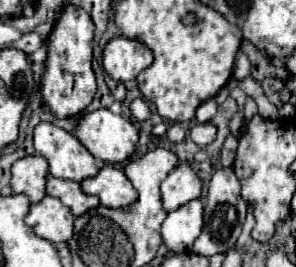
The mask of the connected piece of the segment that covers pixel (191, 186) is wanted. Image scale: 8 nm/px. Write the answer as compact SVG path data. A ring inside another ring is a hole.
M189 163L175 167L161 183L161 201L167 213L179 209L181 205L193 199L199 199L199 195L201 195L201 179L197 177L197 173L191 169Z

